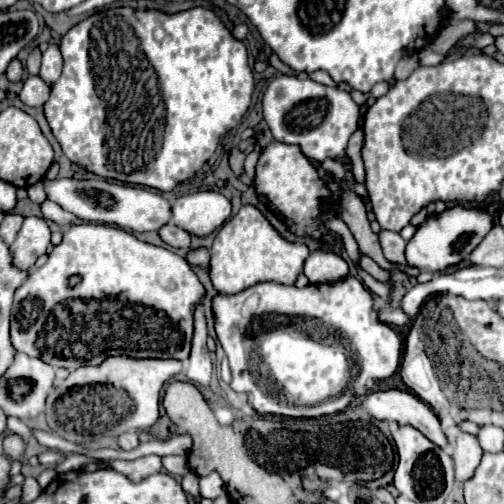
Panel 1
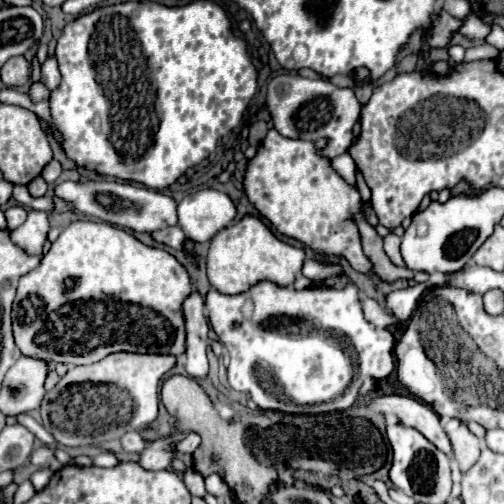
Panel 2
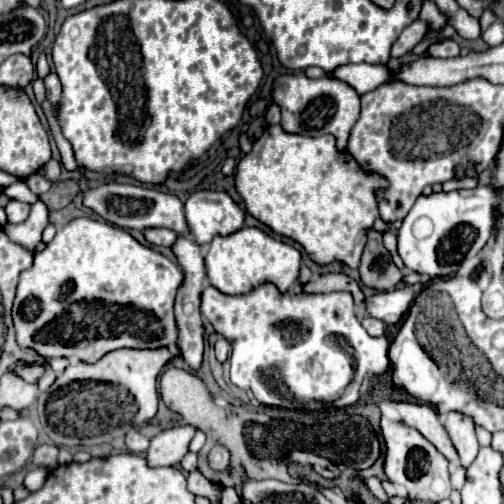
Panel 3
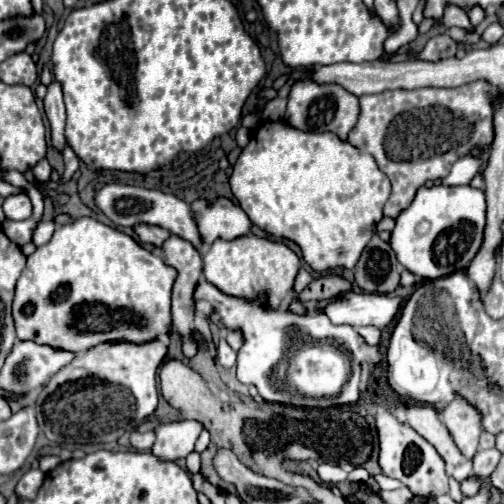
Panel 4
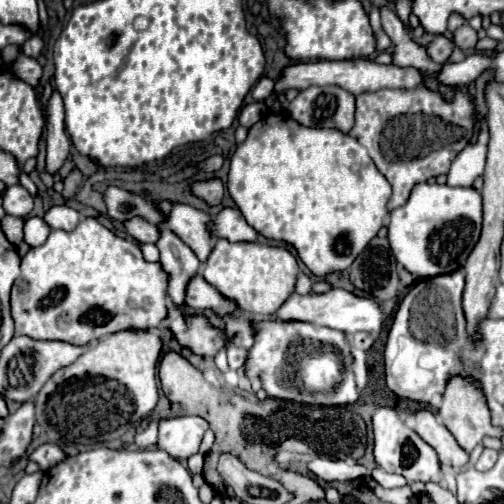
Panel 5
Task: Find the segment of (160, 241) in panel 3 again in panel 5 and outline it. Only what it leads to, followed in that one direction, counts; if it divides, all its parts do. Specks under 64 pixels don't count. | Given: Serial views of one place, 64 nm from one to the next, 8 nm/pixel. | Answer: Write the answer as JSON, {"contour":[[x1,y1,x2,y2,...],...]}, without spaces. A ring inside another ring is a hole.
{"contour":[[132,218,132,220,128,220,128,222,124,222,124,226,126,226,126,230,128,230,128,234,130,236,134,236,138,242,152,242,152,244,156,244,156,240,160,238,160,228,158,226,154,226,154,224,150,224,150,222,146,222,144,218]]}

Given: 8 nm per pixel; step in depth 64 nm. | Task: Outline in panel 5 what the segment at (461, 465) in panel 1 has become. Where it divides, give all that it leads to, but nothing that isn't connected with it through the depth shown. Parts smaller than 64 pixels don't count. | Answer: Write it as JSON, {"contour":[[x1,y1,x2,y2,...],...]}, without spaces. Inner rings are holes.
{"contour":[[454,376,444,392,444,402,442,408,438,410,438,420,452,432,452,436,456,438,456,442,466,450,472,452,476,448,476,444,480,444,480,440,488,434,490,430,490,410,486,406,486,398,482,394,482,390,478,388,478,384,472,378,462,378,462,376]]}

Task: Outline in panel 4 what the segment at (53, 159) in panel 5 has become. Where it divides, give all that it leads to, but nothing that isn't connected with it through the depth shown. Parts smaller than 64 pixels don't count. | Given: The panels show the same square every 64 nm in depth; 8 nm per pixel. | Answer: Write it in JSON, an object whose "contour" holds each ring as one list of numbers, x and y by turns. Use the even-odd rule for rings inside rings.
{"contour":[[52,80,48,84,48,92,44,98,44,108,46,108,46,116,50,120,52,126,52,144,58,152,62,152,66,138,64,138,64,120,66,120,66,112,64,112,64,100,62,100,62,88,56,80]]}

